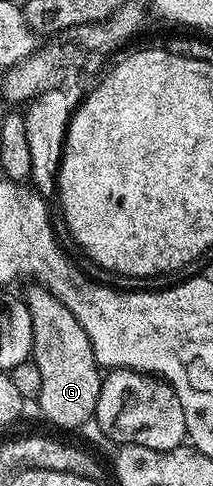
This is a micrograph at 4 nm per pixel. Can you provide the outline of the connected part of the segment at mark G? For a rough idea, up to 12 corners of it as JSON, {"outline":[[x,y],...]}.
{"outline":[[44,285],[33,325],[35,399],[57,426],[92,419],[102,367],[79,320]]}

